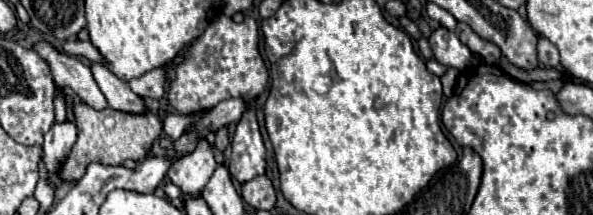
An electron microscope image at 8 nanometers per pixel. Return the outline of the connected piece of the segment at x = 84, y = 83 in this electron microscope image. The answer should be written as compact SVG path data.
M37 43L33 47L43 59L47 59L55 85L57 89L63 87L71 87L79 99L87 105L91 105L93 109L101 111L107 107L107 99L105 95L99 91L99 85L93 79L91 67L83 65L79 59L69 57L65 53L59 53L55 47L51 47L49 43Z

